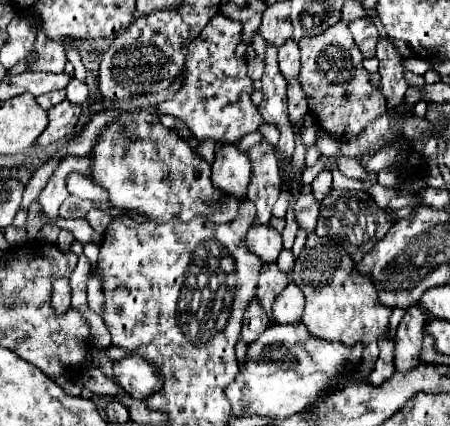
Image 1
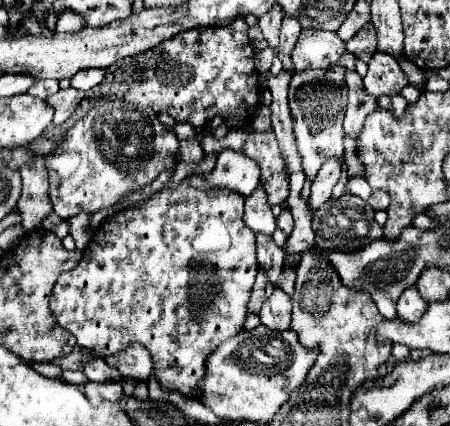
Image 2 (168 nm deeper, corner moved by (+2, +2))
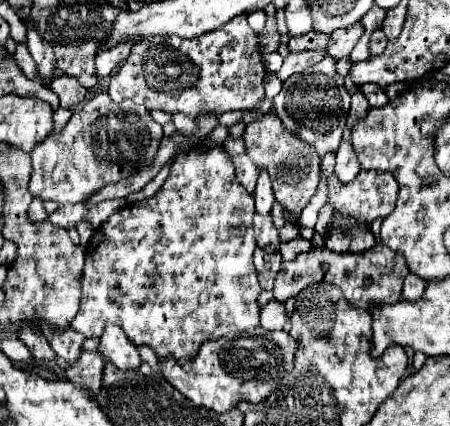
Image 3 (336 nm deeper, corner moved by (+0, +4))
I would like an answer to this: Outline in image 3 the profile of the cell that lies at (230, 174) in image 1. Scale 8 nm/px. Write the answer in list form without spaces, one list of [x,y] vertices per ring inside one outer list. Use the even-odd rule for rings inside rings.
[[[242,157],[240,161],[236,161],[236,177],[244,185],[244,189],[252,193],[258,179],[258,167],[254,167],[254,163],[250,163],[248,157]]]

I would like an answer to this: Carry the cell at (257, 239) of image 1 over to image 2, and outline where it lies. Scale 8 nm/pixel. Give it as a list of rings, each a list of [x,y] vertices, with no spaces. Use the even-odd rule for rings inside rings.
[[[258,185],[252,195],[246,197],[246,211],[244,211],[246,225],[256,233],[272,235],[276,229],[276,219],[272,215],[272,207],[266,201],[264,187]]]

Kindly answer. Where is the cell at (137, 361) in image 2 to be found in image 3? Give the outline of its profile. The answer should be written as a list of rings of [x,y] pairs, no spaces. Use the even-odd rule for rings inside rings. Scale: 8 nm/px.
[[[106,325],[104,335],[100,337],[100,351],[104,359],[110,359],[122,371],[138,369],[142,365],[136,345],[130,343],[128,335],[116,325]]]

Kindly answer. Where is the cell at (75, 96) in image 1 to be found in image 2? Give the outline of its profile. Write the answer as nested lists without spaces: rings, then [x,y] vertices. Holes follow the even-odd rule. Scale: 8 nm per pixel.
[[[82,69],[72,77],[72,87],[80,91],[90,91],[98,83],[102,83],[104,75],[106,75],[106,69]]]

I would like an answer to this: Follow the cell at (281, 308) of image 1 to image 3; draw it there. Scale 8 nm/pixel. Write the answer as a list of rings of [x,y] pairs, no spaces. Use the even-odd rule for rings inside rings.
[[[272,299],[262,311],[260,311],[260,325],[268,331],[278,331],[284,327],[284,323],[288,321],[284,303],[278,303],[276,299]]]

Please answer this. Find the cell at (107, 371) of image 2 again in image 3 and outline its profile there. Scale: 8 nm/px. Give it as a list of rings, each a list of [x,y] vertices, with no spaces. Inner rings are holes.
[[[70,327],[60,335],[60,333],[50,333],[50,345],[56,351],[58,357],[62,357],[68,363],[76,363],[78,355],[82,355],[82,347],[84,347],[86,337],[82,337],[80,333],[72,331]]]

